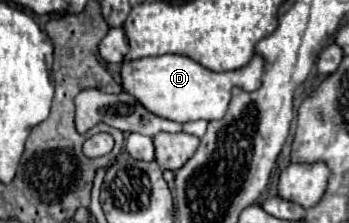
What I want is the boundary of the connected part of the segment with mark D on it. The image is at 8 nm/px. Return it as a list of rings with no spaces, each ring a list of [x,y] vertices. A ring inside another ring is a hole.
[[[184,55],[144,57],[136,59],[134,63],[124,63],[120,75],[124,89],[130,91],[154,115],[176,123],[188,123],[196,119],[210,121],[210,119],[222,119],[226,115],[234,87],[240,87],[242,91],[250,93],[262,85],[264,57],[254,55],[246,67],[226,73],[210,71]]]

